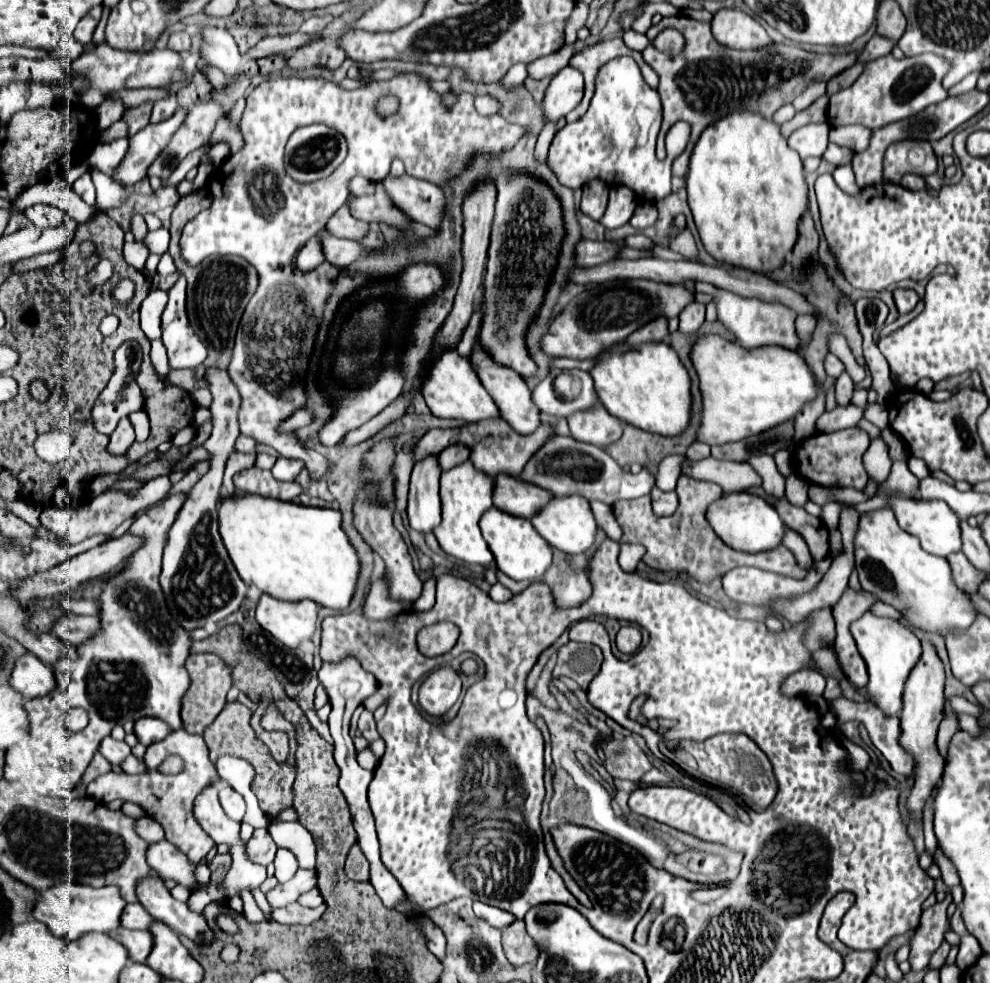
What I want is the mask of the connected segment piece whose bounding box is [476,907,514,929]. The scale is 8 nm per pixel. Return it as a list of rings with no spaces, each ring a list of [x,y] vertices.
[[[476,907],[476,911],[480,913],[480,915],[486,915],[488,917],[488,921],[494,925],[494,927],[500,927],[500,929],[504,929],[504,927],[508,927],[512,921],[514,921],[514,915],[512,913],[508,913],[508,911],[502,911],[502,909],[480,909],[480,907]]]

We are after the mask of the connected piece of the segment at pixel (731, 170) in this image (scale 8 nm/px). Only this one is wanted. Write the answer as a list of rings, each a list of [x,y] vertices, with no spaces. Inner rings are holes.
[[[740,111],[708,127],[694,147],[686,189],[702,245],[716,261],[764,275],[784,265],[786,255],[798,241],[798,223],[808,209],[808,185],[802,171],[802,159],[786,145],[774,121],[752,115],[750,111]]]

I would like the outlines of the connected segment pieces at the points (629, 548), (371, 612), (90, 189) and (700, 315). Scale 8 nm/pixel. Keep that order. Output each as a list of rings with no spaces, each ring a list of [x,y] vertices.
[[[620,545],[620,565],[626,569],[626,571],[634,571],[636,565],[642,561],[644,557],[644,547],[642,545]]]
[[[384,577],[376,579],[372,583],[372,589],[368,593],[368,599],[366,599],[366,605],[364,605],[364,615],[370,617],[370,619],[386,619],[390,615],[398,615],[402,611],[408,611],[412,609],[412,603],[410,601],[394,601],[390,597],[390,589],[388,589],[388,583]]]
[[[84,173],[76,183],[74,183],[74,191],[78,197],[82,197],[86,203],[96,205],[96,189],[94,183],[90,179],[90,173]]]
[[[698,301],[688,303],[688,307],[684,307],[684,311],[680,313],[680,331],[696,333],[700,329],[700,325],[704,323],[704,311],[706,311],[706,305],[702,305]]]

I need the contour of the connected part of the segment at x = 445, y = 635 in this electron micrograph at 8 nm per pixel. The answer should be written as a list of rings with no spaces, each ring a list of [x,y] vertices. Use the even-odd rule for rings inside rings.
[[[434,623],[418,633],[418,649],[426,657],[444,655],[458,641],[458,627],[454,623]]]

